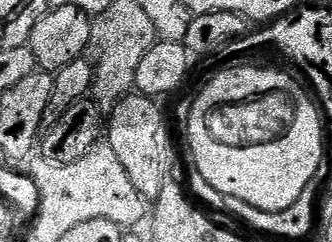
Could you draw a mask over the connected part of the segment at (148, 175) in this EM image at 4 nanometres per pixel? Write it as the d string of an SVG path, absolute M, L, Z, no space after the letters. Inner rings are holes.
M130 94L115 105L108 116L108 143L116 150L116 158L120 158L120 166L128 170L128 178L132 178L132 186L141 196L157 198L161 188L171 179L170 171L174 168L174 140L166 133L166 120L151 97L141 94Z

